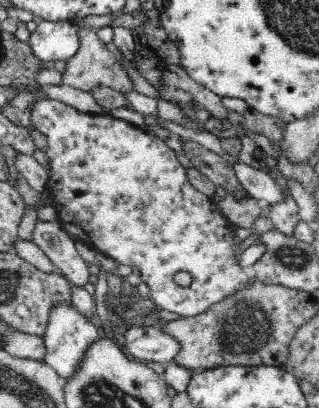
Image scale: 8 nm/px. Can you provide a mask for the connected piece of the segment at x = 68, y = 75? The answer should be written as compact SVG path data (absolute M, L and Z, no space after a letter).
M83 27L79 30L80 48L78 52L66 61L66 73L63 74L63 84L90 92L93 88L106 86L126 95L135 91L135 84L126 69L116 61L116 56L108 49L105 42L98 37L100 28Z

